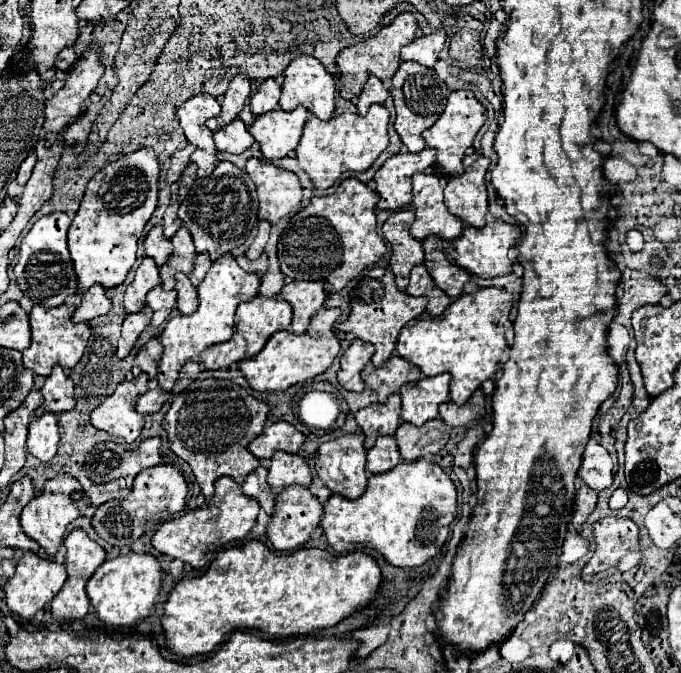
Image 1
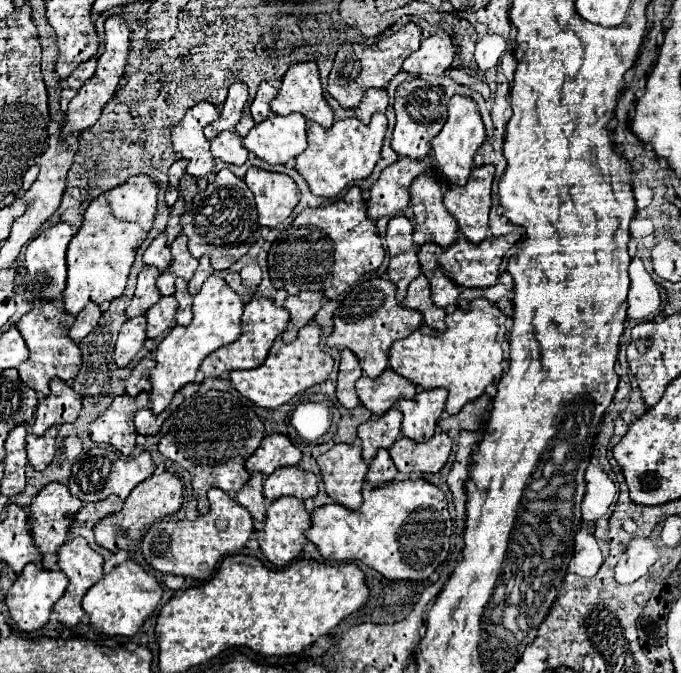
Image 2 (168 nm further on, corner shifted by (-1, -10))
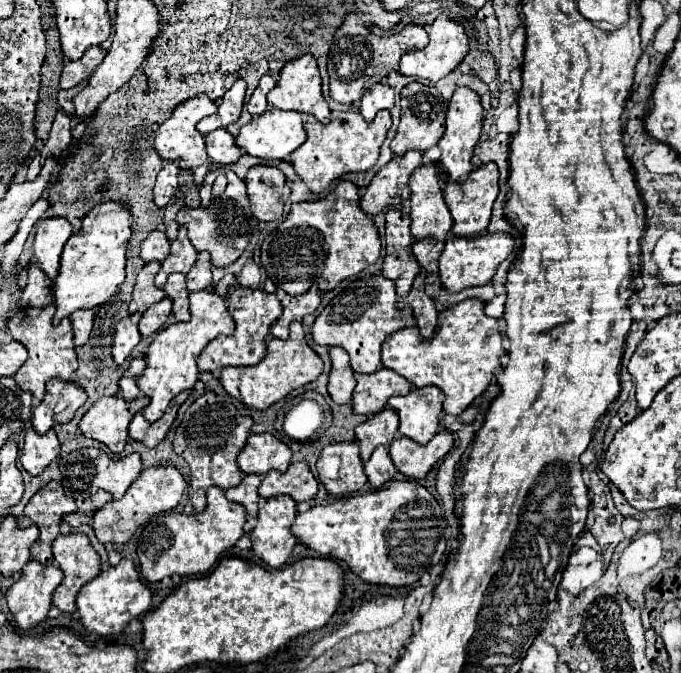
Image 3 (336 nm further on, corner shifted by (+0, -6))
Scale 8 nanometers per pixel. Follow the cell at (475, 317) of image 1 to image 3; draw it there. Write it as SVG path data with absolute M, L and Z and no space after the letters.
M470 298L438 314L438 328L430 340L420 338L418 328L402 328L382 344L382 364L404 376L416 388L438 386L446 400L446 414L460 414L492 382L494 370L504 356L498 320L484 314L484 302Z

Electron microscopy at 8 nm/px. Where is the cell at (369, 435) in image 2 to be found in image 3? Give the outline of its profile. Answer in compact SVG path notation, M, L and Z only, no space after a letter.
M384 408L356 428L356 440L360 444L360 458L366 462L376 446L388 446L398 432L398 414L392 408Z

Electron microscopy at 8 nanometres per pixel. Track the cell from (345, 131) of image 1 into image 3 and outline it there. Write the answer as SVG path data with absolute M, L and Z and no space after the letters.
M382 110L374 118L374 122L366 122L360 112L336 112L332 114L328 124L320 124L314 116L304 116L304 130L308 134L306 142L296 148L290 156L290 164L294 166L296 174L304 180L304 184L314 192L320 194L328 188L328 184L342 174L348 172L364 172L372 168L380 156L380 146L392 126L390 112Z

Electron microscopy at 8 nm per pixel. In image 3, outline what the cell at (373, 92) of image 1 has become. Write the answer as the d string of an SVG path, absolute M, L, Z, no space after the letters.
M374 84L360 100L360 114L366 122L372 122L380 110L392 110L394 106L394 90L388 84Z

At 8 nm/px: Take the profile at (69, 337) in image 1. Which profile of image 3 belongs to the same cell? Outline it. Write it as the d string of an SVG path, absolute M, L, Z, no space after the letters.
M54 304L46 306L46 308L22 308L20 314L12 316L8 320L8 332L10 336L24 344L28 350L28 360L22 364L22 368L16 372L14 380L16 384L26 390L32 392L34 398L42 400L44 398L44 384L50 378L60 378L60 380L72 380L74 372L78 368L78 360L76 360L76 352L74 352L74 340L72 340L72 324L70 318L64 318L58 326L52 324L52 316L54 316Z

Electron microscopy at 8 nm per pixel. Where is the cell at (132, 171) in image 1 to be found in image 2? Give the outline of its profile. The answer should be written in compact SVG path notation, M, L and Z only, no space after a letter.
M147 174L131 176L121 186L99 194L89 208L73 240L67 248L67 288L63 292L65 310L77 314L89 300L103 304L119 298L127 286L129 270L135 262L135 252L147 238L155 222L159 186Z

